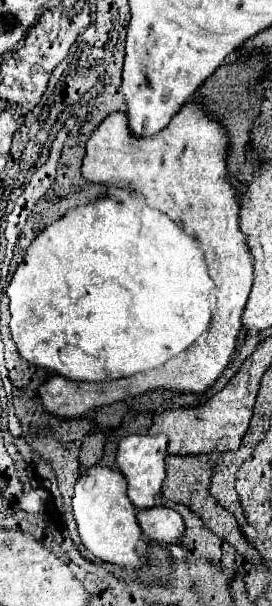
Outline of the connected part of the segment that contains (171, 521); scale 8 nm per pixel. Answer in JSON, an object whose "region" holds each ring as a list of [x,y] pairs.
{"region":[[[166,506],[138,510],[138,524],[146,538],[162,544],[174,544],[184,534],[184,522],[176,510]]]}

